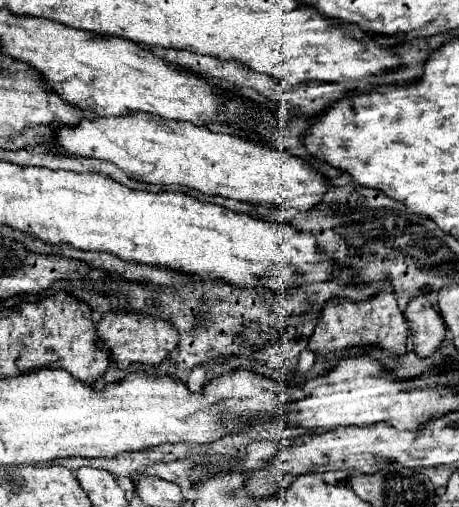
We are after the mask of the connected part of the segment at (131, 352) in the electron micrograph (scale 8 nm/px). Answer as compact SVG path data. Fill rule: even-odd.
M109 312L103 316L101 324L97 326L97 336L107 344L111 352L111 362L117 364L119 368L127 368L129 364L159 366L179 346L177 330L171 324L165 324L159 318L151 318L143 314Z

